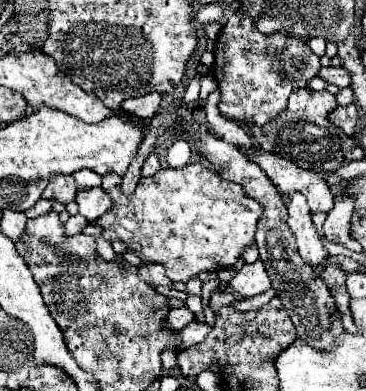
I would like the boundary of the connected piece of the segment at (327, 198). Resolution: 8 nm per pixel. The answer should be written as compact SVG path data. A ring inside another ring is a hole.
M239 148L251 162L259 164L265 174L269 176L269 180L277 186L277 190L283 196L293 196L295 192L305 194L309 208L321 210L321 212L329 212L333 208L335 196L331 194L327 182L313 170L303 170L299 168L295 162L273 154L273 152L265 152L261 148L253 148L253 152L245 152L243 148Z

